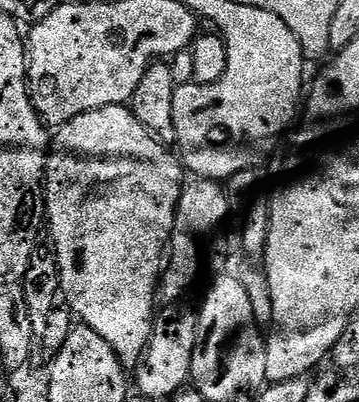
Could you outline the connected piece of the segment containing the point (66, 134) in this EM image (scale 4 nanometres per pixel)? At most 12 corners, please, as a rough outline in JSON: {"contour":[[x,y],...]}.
{"contour":[[127,105],[55,131],[67,309],[136,364],[186,185]]}

